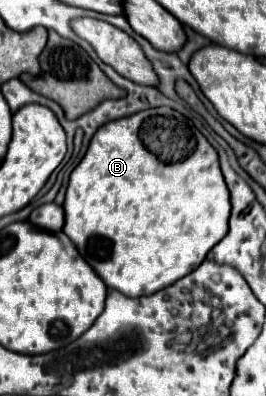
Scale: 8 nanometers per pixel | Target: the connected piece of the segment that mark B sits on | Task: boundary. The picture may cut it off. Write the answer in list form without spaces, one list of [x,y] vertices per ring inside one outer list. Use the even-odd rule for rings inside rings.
[[[167,106],[161,108],[151,108],[151,110],[141,110],[133,116],[125,116],[113,122],[107,122],[97,130],[97,134],[91,138],[91,144],[87,148],[87,154],[79,162],[79,166],[71,172],[69,186],[67,186],[67,196],[65,196],[65,226],[63,232],[71,238],[71,242],[77,246],[79,254],[87,260],[87,264],[103,278],[103,282],[109,288],[115,288],[123,292],[125,296],[139,298],[147,294],[155,294],[157,290],[163,290],[165,286],[171,286],[179,278],[187,276],[193,272],[207,256],[207,252],[227,234],[229,230],[229,214],[231,214],[231,202],[229,202],[229,190],[223,180],[221,168],[219,168],[219,156],[217,150],[207,142],[207,138],[193,126],[189,118],[185,118],[181,112],[171,110]]]

